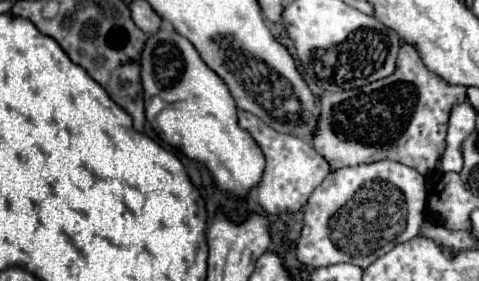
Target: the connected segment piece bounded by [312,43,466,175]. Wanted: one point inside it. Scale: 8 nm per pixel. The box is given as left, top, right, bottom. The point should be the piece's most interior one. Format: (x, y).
(405, 116)

